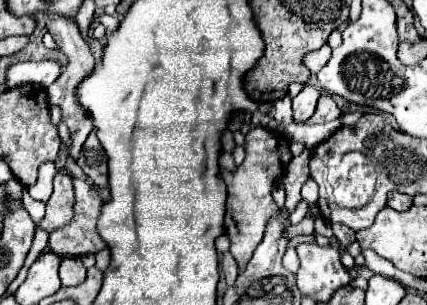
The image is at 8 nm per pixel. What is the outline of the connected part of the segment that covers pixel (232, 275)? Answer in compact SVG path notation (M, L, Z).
M230 252L222 254L220 268L222 268L224 276L226 276L226 282L228 282L228 284L232 284L232 282L236 280L236 276L238 276L238 264L236 264L236 260L234 260L234 256L232 256Z

